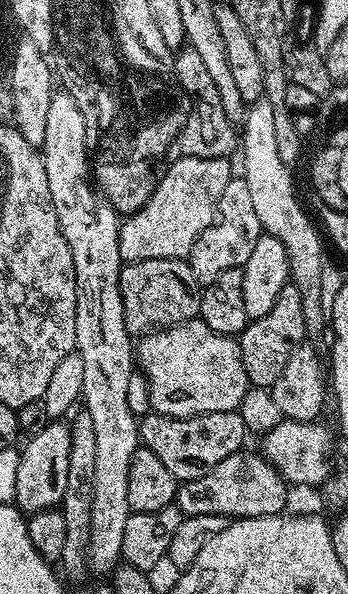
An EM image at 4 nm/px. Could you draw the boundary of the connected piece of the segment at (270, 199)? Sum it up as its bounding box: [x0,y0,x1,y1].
[240,97,328,341]

